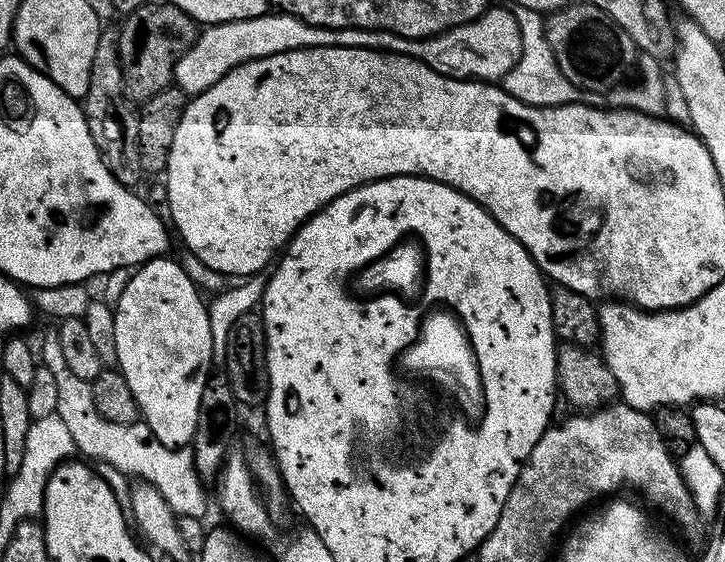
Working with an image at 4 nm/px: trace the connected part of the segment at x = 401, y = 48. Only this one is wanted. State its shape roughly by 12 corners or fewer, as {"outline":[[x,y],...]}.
{"outline":[[507,7],[439,36],[323,28],[269,10],[207,25],[176,60],[191,98],[234,66],[299,48],[378,48],[456,80],[520,57]]}

